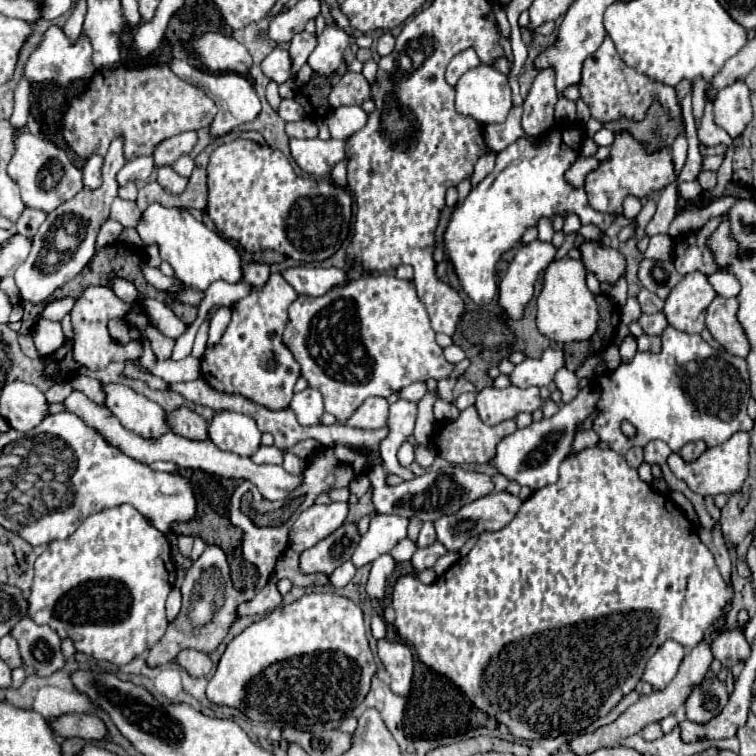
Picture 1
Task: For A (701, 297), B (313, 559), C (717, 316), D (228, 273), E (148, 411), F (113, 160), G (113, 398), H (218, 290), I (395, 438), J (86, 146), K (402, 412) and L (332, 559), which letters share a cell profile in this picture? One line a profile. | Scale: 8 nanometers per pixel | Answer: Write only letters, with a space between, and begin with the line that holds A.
A
B L
C
D
E G
F
H
I K
J

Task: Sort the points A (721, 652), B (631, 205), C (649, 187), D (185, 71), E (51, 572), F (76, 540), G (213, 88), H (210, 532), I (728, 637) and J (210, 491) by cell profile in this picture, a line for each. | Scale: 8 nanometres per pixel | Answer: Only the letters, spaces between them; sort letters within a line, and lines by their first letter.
A I
B
C
D G
E F
H J

